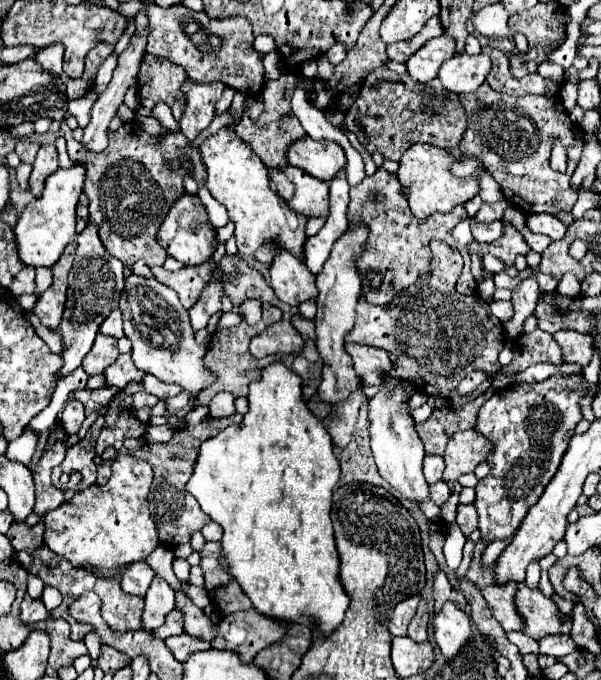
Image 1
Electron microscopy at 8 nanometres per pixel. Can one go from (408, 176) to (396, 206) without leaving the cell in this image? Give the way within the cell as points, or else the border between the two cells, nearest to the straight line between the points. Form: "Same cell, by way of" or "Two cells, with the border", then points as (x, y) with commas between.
Two cells, with the border (395, 174), (416, 222), (426, 223), (427, 219), (430, 219), (433, 215), (447, 214), (454, 210), (455, 207), (464, 205)

